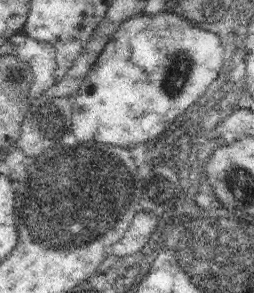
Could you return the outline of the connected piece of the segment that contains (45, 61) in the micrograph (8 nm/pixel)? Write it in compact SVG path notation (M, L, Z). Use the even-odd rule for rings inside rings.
M24 39L24 47L18 47L18 55L22 55L22 60L30 64L33 71L34 81L30 84L32 97L48 95L50 89L55 86L55 69L57 66L55 49L51 43L40 40L34 43L34 39ZM32 41L32 45L28 45Z

